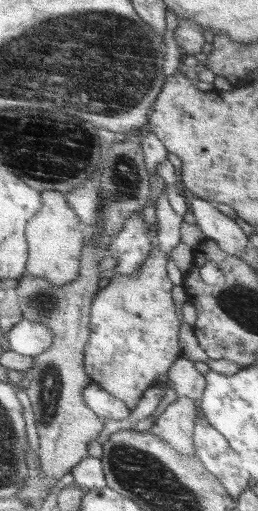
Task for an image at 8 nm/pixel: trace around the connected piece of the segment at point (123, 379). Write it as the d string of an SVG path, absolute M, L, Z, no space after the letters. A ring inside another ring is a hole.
M153 247L151 256L143 262L141 270L131 277L113 277L95 297L95 308L91 308L91 344L87 344L87 376L111 396L122 400L132 411L137 408L143 392L165 374L171 364L179 358L179 320L175 314L175 304L171 300L171 279L165 270L167 258L162 250Z

